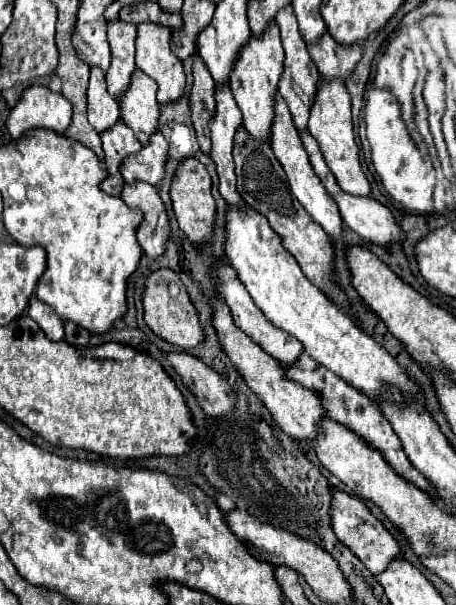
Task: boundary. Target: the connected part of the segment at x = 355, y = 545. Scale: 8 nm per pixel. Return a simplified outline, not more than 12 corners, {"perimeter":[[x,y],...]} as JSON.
{"perimeter":[[332,487],[338,541],[372,573],[400,557],[396,539],[358,497]]}

